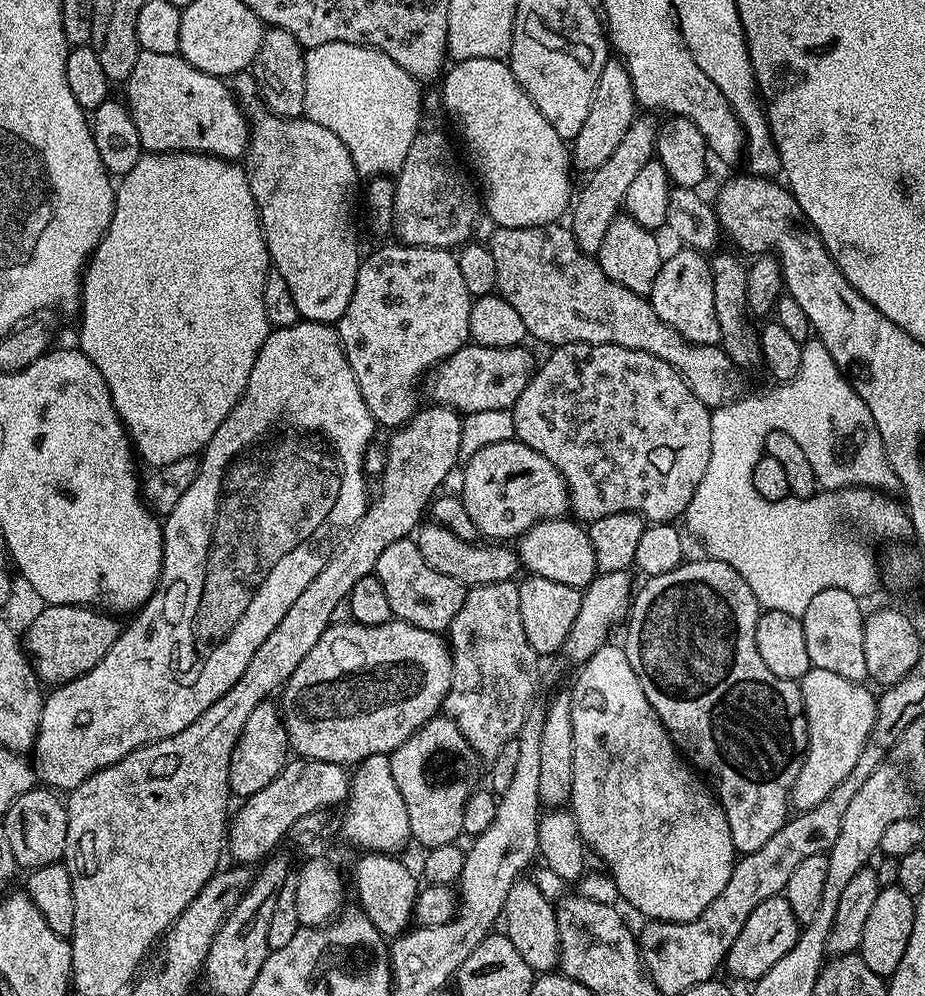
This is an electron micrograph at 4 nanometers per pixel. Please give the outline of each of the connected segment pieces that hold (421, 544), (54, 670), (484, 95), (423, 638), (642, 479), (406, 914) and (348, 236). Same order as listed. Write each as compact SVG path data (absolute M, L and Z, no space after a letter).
M421 523L414 533L414 539L418 546L418 554L426 558L431 568L438 570L438 574L446 574L465 586L512 580L515 572L519 573L522 568L519 555L513 549L512 552L508 549L511 547L488 546L492 548L483 548L480 542L458 538L443 524Z
M50 604L41 607L41 612L22 632L22 647L45 685L59 686L86 674L118 642L122 631L115 615L86 604Z
M494 58L458 60L443 73L443 80L444 85L438 91L439 103L442 108L444 104L445 110L452 115L468 147L468 156L472 159L471 171L480 175L482 208L486 216L493 220L493 225L496 228L540 228L543 224L559 221L559 216L569 211L574 196L574 165L570 159L570 148L558 130L542 118L542 110L538 110L538 106L534 106L522 90L511 67L505 61Z
M393 618L378 626L347 623L334 622L318 638L314 650L285 682L278 707L297 757L355 766L374 754L388 756L443 709L452 677L452 650L441 633L422 630L405 620Z
M562 344L549 352L552 353L548 361L545 364L543 361L537 367L526 390L522 390L518 402L510 411L516 427L515 439L530 446L530 450L538 450L562 474L568 487L571 515L577 521L591 522L606 518L606 514L633 512L653 524L667 524L683 517L686 506L690 506L690 498L694 498L694 490L698 490L698 482L702 482L702 474L706 474L706 465L710 462L710 409L698 402L688 383L670 365L662 362L662 358L654 358L654 354L613 344Z
M364 852L356 860L356 865L352 868L352 880L350 876L350 888L356 891L356 900L359 911L370 922L374 922L374 926L385 938L395 938L405 931L413 923L414 917L412 910L416 905L416 893L418 891L418 883L416 884L416 876L403 864L402 861L396 860L395 855L386 852Z
M239 72L231 77L230 87L241 109L246 110L250 117L246 171L260 215L271 267L286 278L294 306L298 306L305 321L335 325L342 314L346 314L346 306L350 306L362 259L356 232L352 229L352 207L358 204L358 173L350 158L350 150L346 150L338 134L330 134L326 126L318 126L307 118L276 116L269 112L258 95L255 75Z

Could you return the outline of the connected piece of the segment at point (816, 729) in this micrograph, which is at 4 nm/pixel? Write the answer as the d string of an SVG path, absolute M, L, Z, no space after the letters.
M814 667L798 683L808 718L808 753L798 778L794 778L790 804L793 809L803 810L818 806L854 770L854 762L858 762L858 754L862 754L862 746L876 721L877 697L874 692L872 696L873 689L867 683Z

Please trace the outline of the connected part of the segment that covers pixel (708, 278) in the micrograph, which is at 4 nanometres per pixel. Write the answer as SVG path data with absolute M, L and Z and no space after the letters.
M677 247L677 252L672 257L665 259L658 270L658 278L654 278L654 286L650 293L652 309L666 326L670 326L682 338L686 338L691 344L720 344L720 327L718 326L718 314L714 314L714 278L709 257L703 252L695 252L693 248Z

